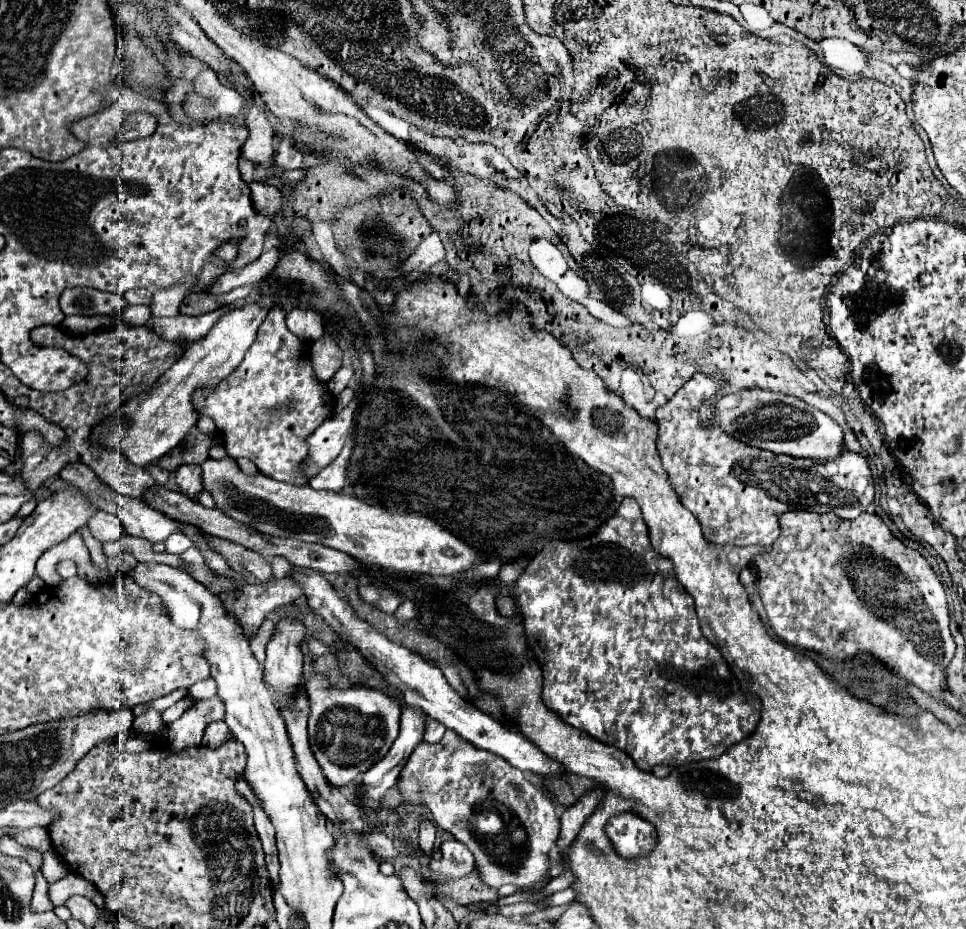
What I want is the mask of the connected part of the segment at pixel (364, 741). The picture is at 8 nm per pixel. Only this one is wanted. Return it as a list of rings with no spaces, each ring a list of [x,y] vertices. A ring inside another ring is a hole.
[[[312,676],[306,680],[306,692],[310,696],[310,720],[308,734],[312,752],[326,776],[328,784],[342,788],[352,782],[360,782],[364,772],[382,760],[400,732],[400,708],[398,698],[390,698],[380,690],[368,688],[334,688],[324,676]]]

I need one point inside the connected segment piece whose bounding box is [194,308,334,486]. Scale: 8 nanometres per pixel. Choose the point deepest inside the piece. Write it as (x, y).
(265, 409)

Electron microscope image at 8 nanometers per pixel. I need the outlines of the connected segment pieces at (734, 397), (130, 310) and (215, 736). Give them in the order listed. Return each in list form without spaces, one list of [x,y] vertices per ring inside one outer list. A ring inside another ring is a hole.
[[[740,390],[722,396],[716,404],[716,414],[708,426],[720,426],[728,436],[742,440],[748,446],[780,452],[788,456],[802,456],[812,460],[830,460],[844,450],[840,426],[824,412],[808,406],[806,402],[772,390]]]
[[[128,306],[120,316],[120,320],[124,324],[132,324],[132,326],[144,326],[148,322],[148,318],[150,318],[148,306]]]
[[[212,722],[206,728],[206,732],[204,732],[202,746],[206,746],[206,748],[218,748],[224,742],[228,742],[230,738],[232,738],[232,732],[230,732],[230,728],[226,728],[224,722]]]

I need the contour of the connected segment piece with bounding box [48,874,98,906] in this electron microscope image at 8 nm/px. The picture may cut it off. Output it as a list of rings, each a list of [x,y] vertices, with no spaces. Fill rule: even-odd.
[[[70,874],[64,880],[48,886],[48,898],[56,906],[64,904],[66,898],[70,898],[74,894],[80,894],[80,896],[90,898],[92,902],[98,902],[98,890],[88,880],[84,880],[82,876],[76,876],[76,874]]]

